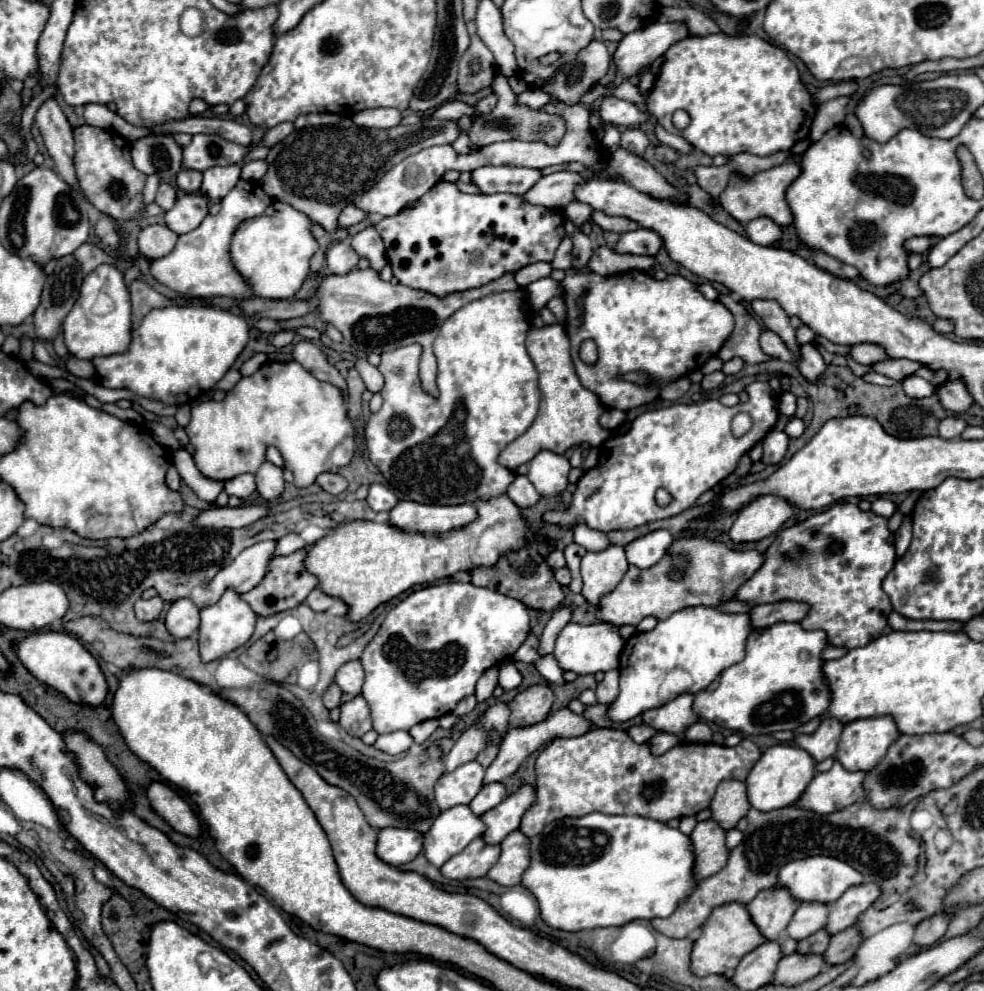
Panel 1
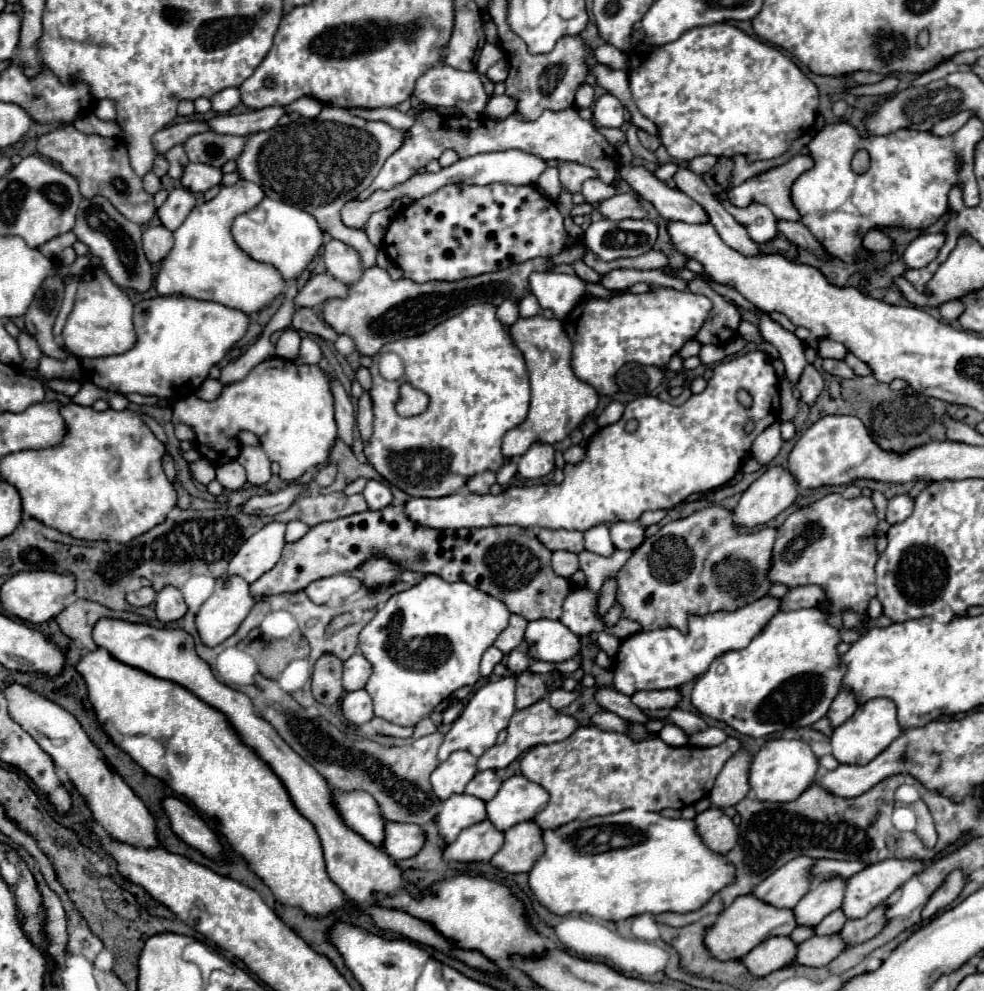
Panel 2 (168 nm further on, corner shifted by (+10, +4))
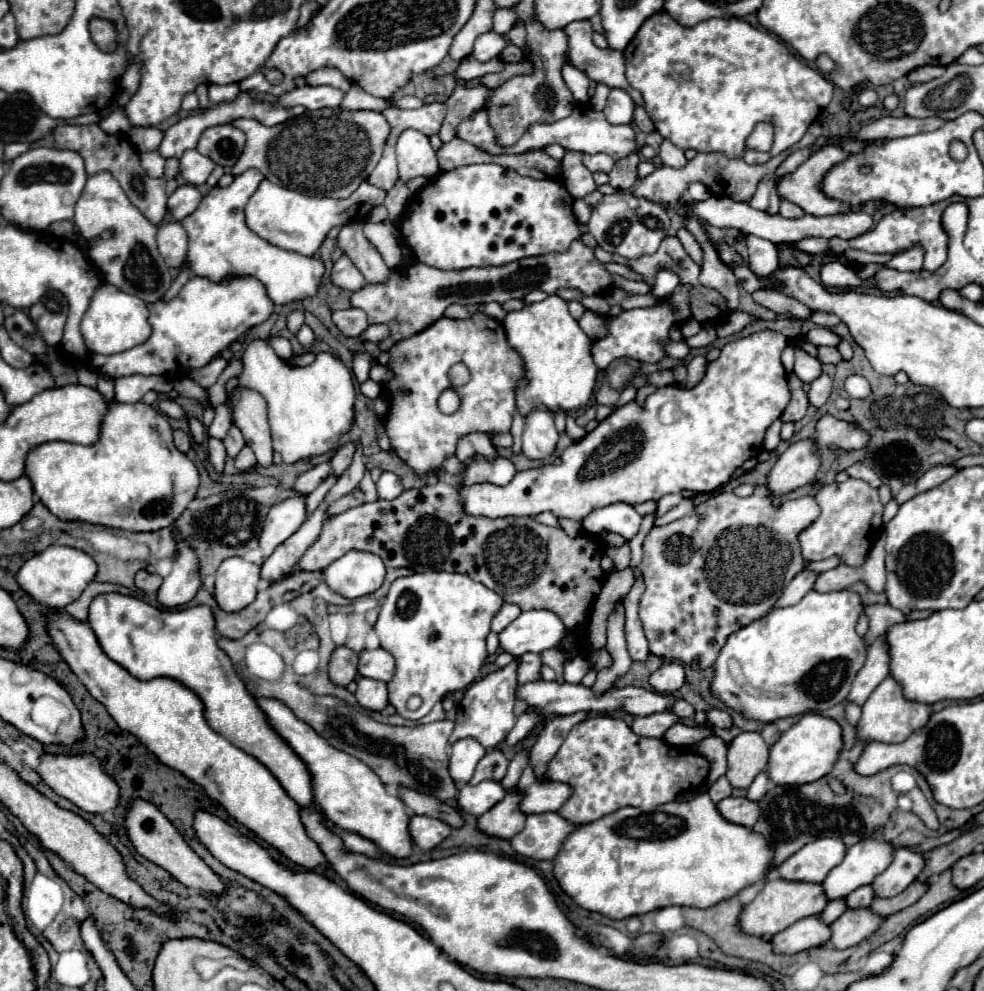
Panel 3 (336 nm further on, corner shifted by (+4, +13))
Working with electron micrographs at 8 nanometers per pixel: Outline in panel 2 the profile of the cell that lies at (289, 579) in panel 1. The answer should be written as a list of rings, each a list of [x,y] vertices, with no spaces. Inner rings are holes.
[[[387,506],[383,510],[367,510],[359,512],[347,518],[337,518],[331,522],[321,522],[293,544],[285,544],[281,560],[277,566],[273,566],[269,572],[265,572],[257,582],[249,586],[253,598],[263,598],[263,596],[277,596],[285,592],[299,592],[305,590],[311,582],[343,572],[355,570],[361,562],[365,562],[371,554],[385,554],[395,562],[401,562],[405,570],[415,570],[423,574],[437,574],[447,582],[467,582],[495,598],[507,604],[507,608],[513,614],[523,616],[525,620],[539,620],[539,618],[551,618],[559,620],[561,618],[561,606],[565,596],[571,592],[569,580],[557,576],[551,570],[551,552],[537,540],[535,532],[529,528],[519,528],[519,526],[489,526],[489,528],[479,528],[479,530],[433,530],[433,528],[423,528],[415,522],[411,522],[403,506]]]

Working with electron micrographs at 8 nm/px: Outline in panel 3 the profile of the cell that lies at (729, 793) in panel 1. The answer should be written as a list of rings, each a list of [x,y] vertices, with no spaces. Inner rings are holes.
[[[739,733],[727,753],[727,779],[733,787],[749,787],[767,767],[769,747],[759,733]]]

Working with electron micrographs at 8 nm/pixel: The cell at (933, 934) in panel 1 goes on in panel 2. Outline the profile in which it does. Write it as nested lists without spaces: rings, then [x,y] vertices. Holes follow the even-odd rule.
[[[959,870],[951,872],[951,874],[947,876],[947,880],[943,882],[943,886],[929,898],[929,902],[927,902],[925,908],[921,910],[921,918],[923,918],[923,920],[935,918],[943,908],[947,908],[947,906],[959,896],[959,892],[963,890],[965,882],[967,882],[967,878],[965,878]]]

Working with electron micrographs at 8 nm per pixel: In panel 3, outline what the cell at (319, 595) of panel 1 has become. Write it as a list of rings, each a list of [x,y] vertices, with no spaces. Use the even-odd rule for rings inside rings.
[[[349,551],[323,569],[325,583],[347,599],[365,597],[377,591],[385,579],[385,563],[375,553]]]

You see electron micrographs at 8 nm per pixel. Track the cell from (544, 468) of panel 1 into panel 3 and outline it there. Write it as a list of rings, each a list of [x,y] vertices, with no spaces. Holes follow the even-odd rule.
[[[533,409],[525,417],[523,431],[523,453],[529,459],[545,459],[553,453],[559,433],[553,423],[553,411],[549,409]]]

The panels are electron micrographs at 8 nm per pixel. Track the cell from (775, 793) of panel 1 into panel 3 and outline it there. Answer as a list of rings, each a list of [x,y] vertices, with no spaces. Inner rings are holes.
[[[805,713],[801,721],[787,729],[771,747],[767,775],[777,785],[803,785],[817,781],[825,777],[829,769],[833,769],[841,749],[843,749],[841,725],[831,717],[823,717],[819,713]]]

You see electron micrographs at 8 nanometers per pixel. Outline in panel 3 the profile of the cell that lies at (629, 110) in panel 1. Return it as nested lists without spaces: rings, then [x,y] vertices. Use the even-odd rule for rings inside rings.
[[[611,89],[603,113],[605,113],[609,123],[619,125],[619,123],[631,123],[633,121],[633,109],[635,109],[635,103],[627,91]]]

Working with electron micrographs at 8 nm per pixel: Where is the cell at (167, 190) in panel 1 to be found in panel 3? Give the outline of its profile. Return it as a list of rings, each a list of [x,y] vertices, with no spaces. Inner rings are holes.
[[[157,151],[139,153],[139,157],[141,157],[141,167],[145,169],[145,173],[149,173],[149,177],[163,177],[165,159]]]

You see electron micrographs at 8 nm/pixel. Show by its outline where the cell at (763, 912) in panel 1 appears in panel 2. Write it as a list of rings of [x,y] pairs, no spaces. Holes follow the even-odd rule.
[[[799,856],[767,876],[751,894],[775,908],[793,908],[811,886],[811,880],[807,878],[811,864],[811,858]]]

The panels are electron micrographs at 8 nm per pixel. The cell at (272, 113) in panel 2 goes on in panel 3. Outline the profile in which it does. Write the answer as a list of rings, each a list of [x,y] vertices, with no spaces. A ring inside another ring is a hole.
[[[321,85],[321,87],[297,87],[283,97],[279,97],[279,107],[293,107],[293,105],[303,105],[307,109],[337,109],[343,101],[343,91],[331,85]]]

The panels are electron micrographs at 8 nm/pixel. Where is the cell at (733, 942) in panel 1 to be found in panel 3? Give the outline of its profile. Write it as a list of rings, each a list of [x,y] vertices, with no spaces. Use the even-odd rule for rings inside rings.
[[[779,877],[779,879],[767,881],[765,887],[755,897],[755,901],[745,905],[745,909],[741,913],[741,927],[743,927],[745,933],[757,935],[757,937],[763,937],[763,939],[769,941],[773,935],[787,929],[795,921],[799,921],[803,917],[809,917],[809,915],[821,913],[827,903],[829,903],[829,899],[825,897],[825,891],[823,891],[821,883],[785,881],[785,879]]]

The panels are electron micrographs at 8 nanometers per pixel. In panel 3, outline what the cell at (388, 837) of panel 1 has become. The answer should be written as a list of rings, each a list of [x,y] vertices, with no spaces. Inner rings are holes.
[[[413,815],[411,825],[409,825],[413,843],[419,849],[433,849],[437,847],[443,839],[451,835],[451,827],[445,825],[443,821],[437,821],[435,817],[425,817],[425,815]]]

